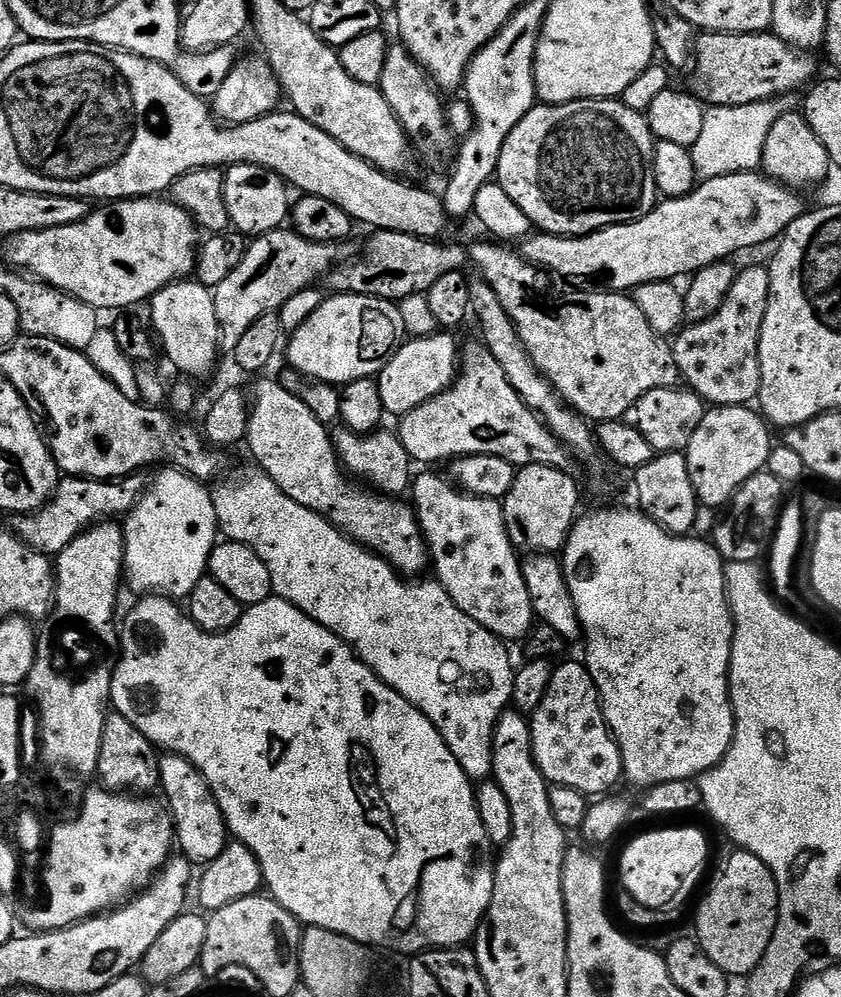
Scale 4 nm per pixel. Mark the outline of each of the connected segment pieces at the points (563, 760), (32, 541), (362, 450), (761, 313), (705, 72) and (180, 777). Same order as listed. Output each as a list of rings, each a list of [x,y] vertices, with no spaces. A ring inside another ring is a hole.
[[[557,663],[553,667],[546,698],[542,698],[538,710],[531,713],[530,723],[534,762],[549,785],[570,786],[570,790],[578,790],[583,796],[600,798],[611,793],[608,791],[616,783],[621,783],[624,774],[622,754],[616,740],[612,737],[612,732],[608,729],[608,723],[604,717],[604,706],[600,702],[600,691],[594,678],[588,672],[587,663],[560,665]]]
[[[144,474],[126,476],[119,482],[88,480],[84,476],[64,476],[47,504],[36,512],[15,517],[14,531],[25,544],[41,552],[43,556],[55,558],[62,550],[66,550],[66,546],[70,546],[70,542],[74,542],[74,538],[92,525],[107,521],[109,518],[120,518],[131,512],[149,483],[149,477],[144,477]]]
[[[343,426],[331,429],[332,444],[336,448],[336,459],[349,477],[363,482],[369,489],[393,498],[400,498],[409,491],[414,479],[414,462],[406,448],[402,446],[399,435],[395,431],[355,432]]]
[[[767,267],[739,269],[730,294],[724,296],[722,306],[710,318],[681,327],[671,341],[674,362],[680,371],[680,379],[695,392],[705,405],[718,408],[748,406],[760,395],[762,366],[760,365],[760,335],[762,322],[766,318],[766,306],[770,298],[770,274]]]
[[[771,31],[704,32],[697,35],[694,57],[694,68],[704,80],[694,81],[690,91],[705,105],[717,108],[746,106],[796,94],[800,87],[803,89],[817,79],[816,60],[812,56],[815,55],[811,51],[782,42]]]
[[[164,754],[160,756],[158,788],[161,793],[164,791],[163,799],[170,809],[174,825],[174,840],[182,855],[193,866],[214,862],[214,858],[218,858],[218,854],[222,854],[224,847],[229,844],[230,833],[228,823],[203,774],[186,758]]]

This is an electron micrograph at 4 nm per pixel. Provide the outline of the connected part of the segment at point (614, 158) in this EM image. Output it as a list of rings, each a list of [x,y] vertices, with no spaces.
[[[619,99],[575,100],[569,104],[537,103],[528,111],[526,118],[522,118],[522,122],[518,122],[518,126],[514,126],[514,130],[510,130],[510,138],[506,138],[506,142],[502,146],[502,154],[498,158],[495,179],[502,186],[502,190],[506,190],[506,194],[510,194],[510,198],[514,198],[518,210],[522,210],[522,214],[526,214],[526,218],[530,218],[532,225],[541,233],[553,236],[585,236],[615,224],[629,224],[635,220],[641,220],[646,214],[650,214],[652,208],[656,207],[658,193],[652,173],[653,151],[654,137],[645,113],[630,110]]]

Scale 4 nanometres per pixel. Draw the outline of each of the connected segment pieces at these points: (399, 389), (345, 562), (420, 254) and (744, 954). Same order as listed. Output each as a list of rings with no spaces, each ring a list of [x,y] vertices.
[[[452,334],[418,336],[401,343],[390,362],[378,373],[382,406],[393,417],[405,416],[430,398],[442,394],[458,375],[458,344]]]
[[[253,470],[253,472],[246,473],[245,476],[232,476],[229,480],[223,480],[221,479],[215,485],[217,488],[211,489],[216,526],[222,533],[223,539],[233,544],[248,544],[255,550],[258,558],[262,558],[262,562],[266,562],[266,570],[270,570],[270,582],[275,595],[294,606],[298,606],[298,610],[302,610],[302,614],[314,618],[314,622],[326,626],[326,630],[330,630],[338,638],[342,638],[342,642],[348,644],[349,648],[355,652],[356,657],[377,678],[386,682],[398,694],[402,694],[402,698],[406,698],[409,704],[412,704],[422,714],[426,714],[426,718],[430,718],[430,722],[434,722],[434,726],[438,730],[438,734],[442,734],[450,754],[454,754],[454,758],[458,758],[458,766],[462,766],[462,770],[468,775],[469,780],[473,782],[487,781],[492,776],[492,735],[496,729],[498,718],[512,702],[514,663],[512,664],[507,650],[504,649],[507,648],[505,641],[498,639],[490,630],[486,630],[486,626],[474,622],[474,618],[470,618],[470,614],[458,610],[458,606],[450,598],[450,594],[446,594],[444,587],[435,579],[421,579],[419,582],[413,582],[411,579],[401,576],[392,565],[377,556],[375,552],[365,548],[363,544],[357,544],[355,540],[351,540],[350,537],[339,532],[326,517],[319,516],[314,510],[306,510],[306,506],[298,506],[298,502],[294,502],[294,498],[286,495],[264,472]]]
[[[376,230],[371,235],[360,260],[349,258],[328,273],[326,283],[329,293],[399,302],[410,298],[413,292],[427,294],[430,286],[434,286],[442,274],[461,271],[468,260],[468,252],[460,244],[440,244],[444,242],[423,240],[414,234],[401,232]]]
[[[743,850],[733,853],[696,912],[694,936],[714,966],[728,973],[729,977],[748,978],[762,962],[770,938],[774,938],[780,913],[780,892],[772,871],[758,857]]]

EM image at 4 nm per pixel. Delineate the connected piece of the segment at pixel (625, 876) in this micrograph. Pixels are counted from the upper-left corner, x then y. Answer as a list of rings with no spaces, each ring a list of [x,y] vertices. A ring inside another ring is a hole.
[[[660,828],[632,840],[620,856],[620,880],[623,891],[628,892],[642,906],[650,910],[672,910],[675,904],[684,904],[692,896],[704,867],[708,864],[708,840],[700,828]]]

